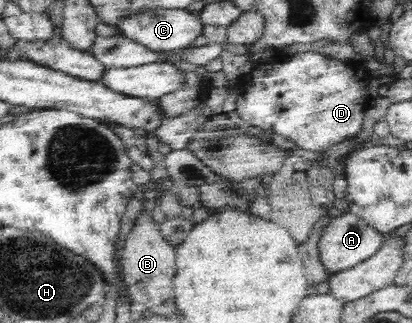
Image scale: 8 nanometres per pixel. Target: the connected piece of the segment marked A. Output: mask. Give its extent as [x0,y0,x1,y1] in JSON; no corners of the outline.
[318,211,383,274]

